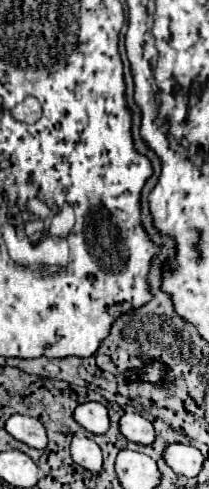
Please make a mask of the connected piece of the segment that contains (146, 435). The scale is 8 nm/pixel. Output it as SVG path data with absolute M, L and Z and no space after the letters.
M123 413L119 419L119 431L127 441L141 445L149 445L155 439L155 429L151 421L147 421L139 413Z

